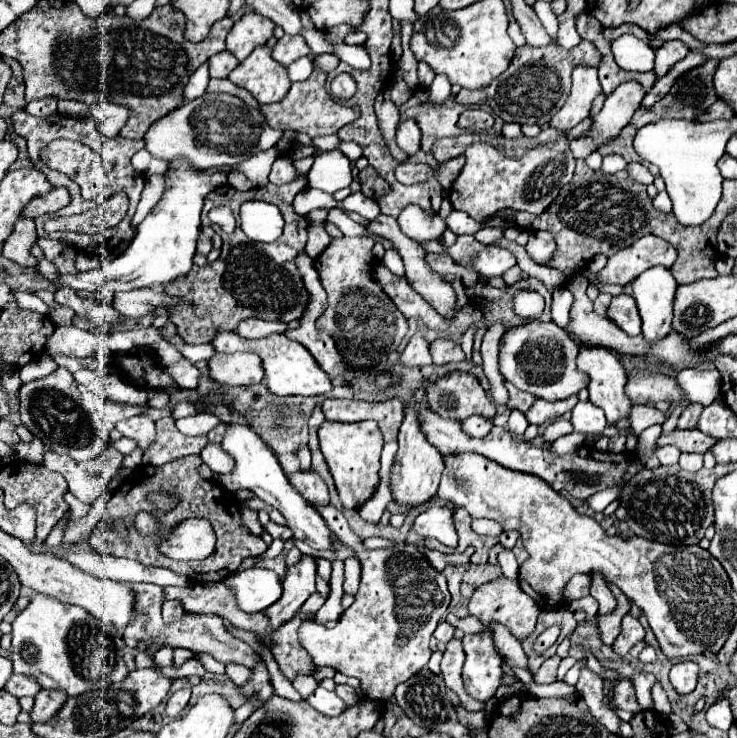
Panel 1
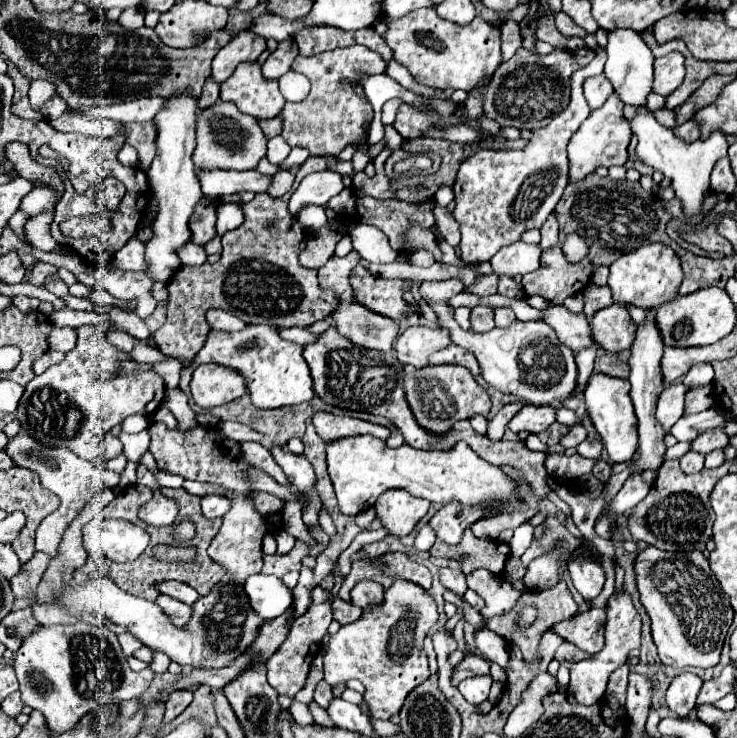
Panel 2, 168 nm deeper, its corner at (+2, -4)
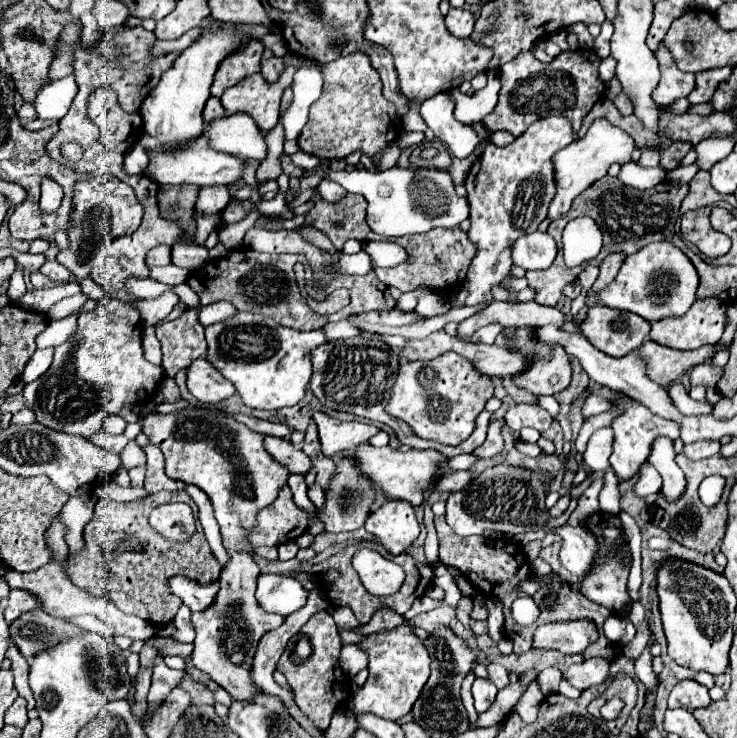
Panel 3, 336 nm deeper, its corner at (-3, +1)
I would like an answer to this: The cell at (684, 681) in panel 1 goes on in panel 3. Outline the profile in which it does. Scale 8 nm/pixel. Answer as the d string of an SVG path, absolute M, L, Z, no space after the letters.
M684 679L676 683L676 687L670 691L670 697L668 697L670 709L682 707L682 709L694 711L698 707L708 707L708 705L710 705L708 689L694 679Z

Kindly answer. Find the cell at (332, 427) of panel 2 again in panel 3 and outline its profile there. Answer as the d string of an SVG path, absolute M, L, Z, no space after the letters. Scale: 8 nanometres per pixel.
M322 411L314 413L314 421L318 425L322 451L328 457L334 457L340 451L350 451L356 445L366 443L372 435L380 431L376 425L368 425L360 421L338 421Z

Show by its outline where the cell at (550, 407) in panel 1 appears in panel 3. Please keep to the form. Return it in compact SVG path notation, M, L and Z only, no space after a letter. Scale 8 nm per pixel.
M514 405L506 411L506 425L518 433L522 427L534 427L540 433L552 425L552 415L538 405Z

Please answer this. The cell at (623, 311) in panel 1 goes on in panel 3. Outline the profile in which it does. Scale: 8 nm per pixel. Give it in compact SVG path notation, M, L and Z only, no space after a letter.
M606 305L590 307L588 317L580 325L584 337L596 349L612 357L624 357L638 349L644 343L648 329L650 323L640 315L610 309Z

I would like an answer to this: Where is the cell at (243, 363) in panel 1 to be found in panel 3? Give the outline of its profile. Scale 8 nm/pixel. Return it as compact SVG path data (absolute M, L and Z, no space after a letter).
M198 359L188 367L188 391L200 403L220 403L236 393L236 387L206 359Z

